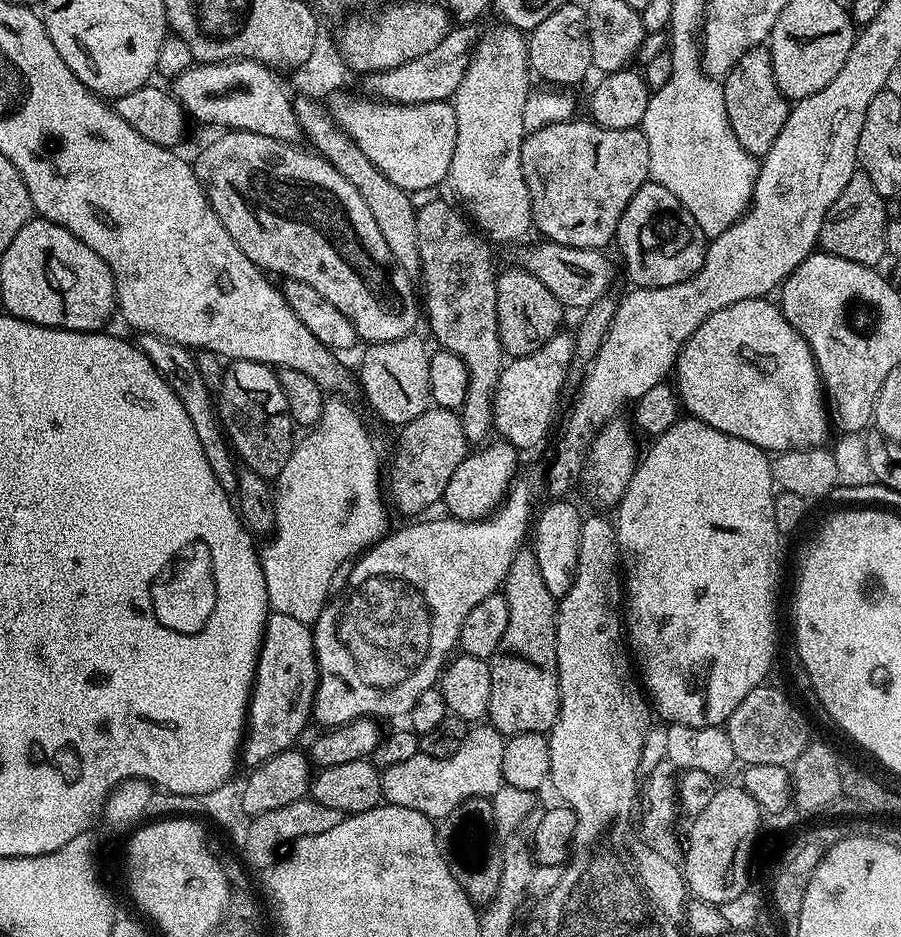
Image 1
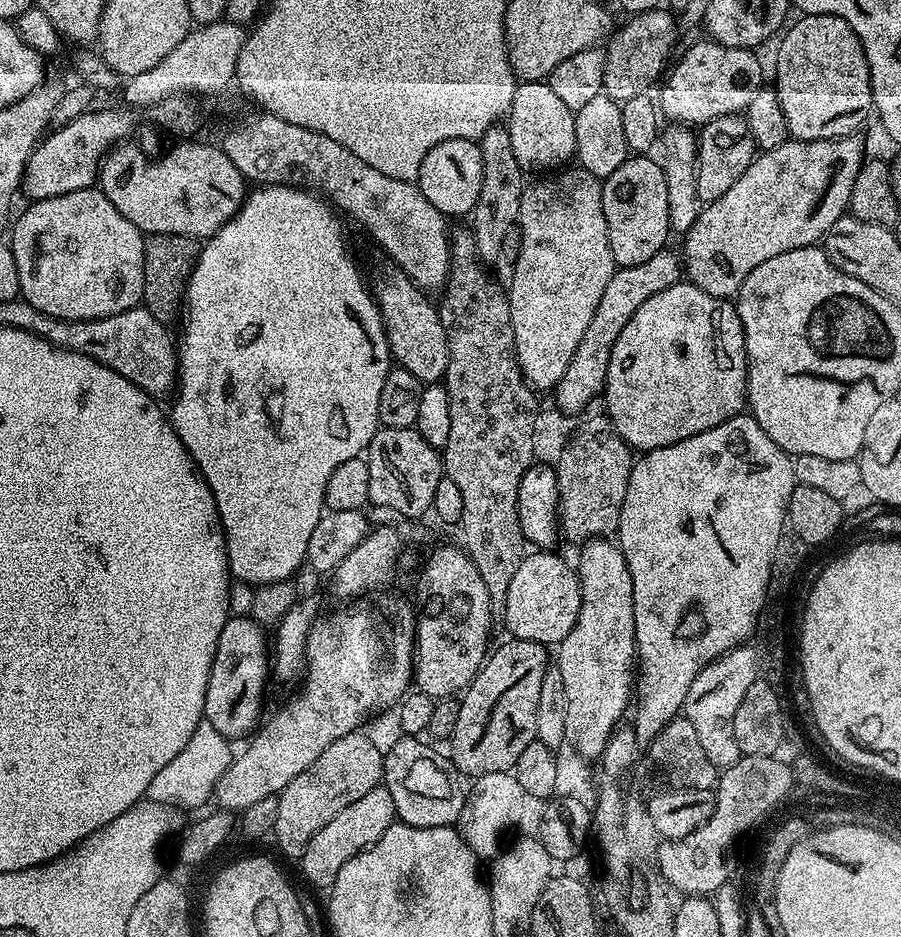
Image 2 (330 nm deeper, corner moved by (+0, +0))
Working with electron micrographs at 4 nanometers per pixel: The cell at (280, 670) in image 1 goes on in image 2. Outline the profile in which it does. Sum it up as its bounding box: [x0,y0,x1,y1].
[204,615,270,742]

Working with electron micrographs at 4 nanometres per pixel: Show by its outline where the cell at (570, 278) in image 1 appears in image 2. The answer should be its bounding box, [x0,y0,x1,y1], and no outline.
[682,134,865,298]

